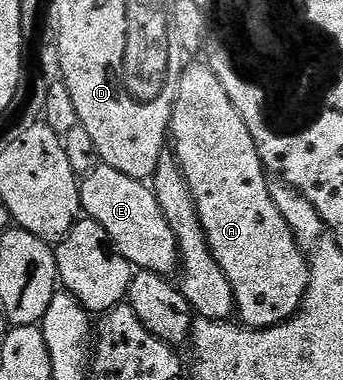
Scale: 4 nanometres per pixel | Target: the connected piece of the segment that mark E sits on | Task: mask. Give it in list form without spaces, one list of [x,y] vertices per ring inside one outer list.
[[[96,165],[82,176],[79,206],[86,218],[101,225],[115,254],[132,268],[167,277],[180,266],[179,246],[173,229],[169,229],[169,221],[165,221],[165,213],[161,213],[154,190],[144,180],[125,177],[125,173],[117,173],[117,169],[106,165]]]

